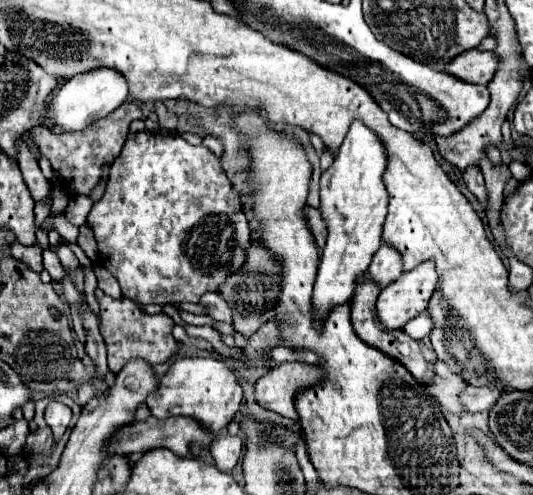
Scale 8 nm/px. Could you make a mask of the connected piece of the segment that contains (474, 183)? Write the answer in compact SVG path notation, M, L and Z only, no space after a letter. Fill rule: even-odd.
M478 166L466 168L462 172L462 180L466 182L468 190L478 198L478 202L482 202L482 206L486 208L486 204L488 204L488 192L486 192L486 186L484 186L484 178L482 178L480 168Z

